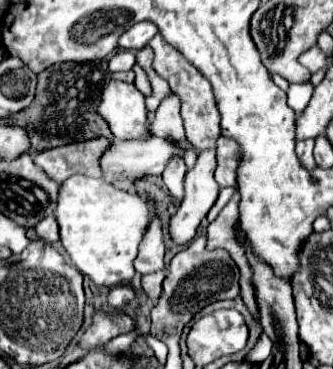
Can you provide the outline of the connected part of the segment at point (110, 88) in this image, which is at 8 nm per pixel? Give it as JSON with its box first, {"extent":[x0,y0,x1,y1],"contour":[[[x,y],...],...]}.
{"extent":[98,81,150,141],"contour":[[[110,81],[102,87],[102,99],[98,113],[108,121],[110,131],[118,141],[128,139],[150,139],[148,131],[148,109],[146,97],[136,89],[134,83]]]}

